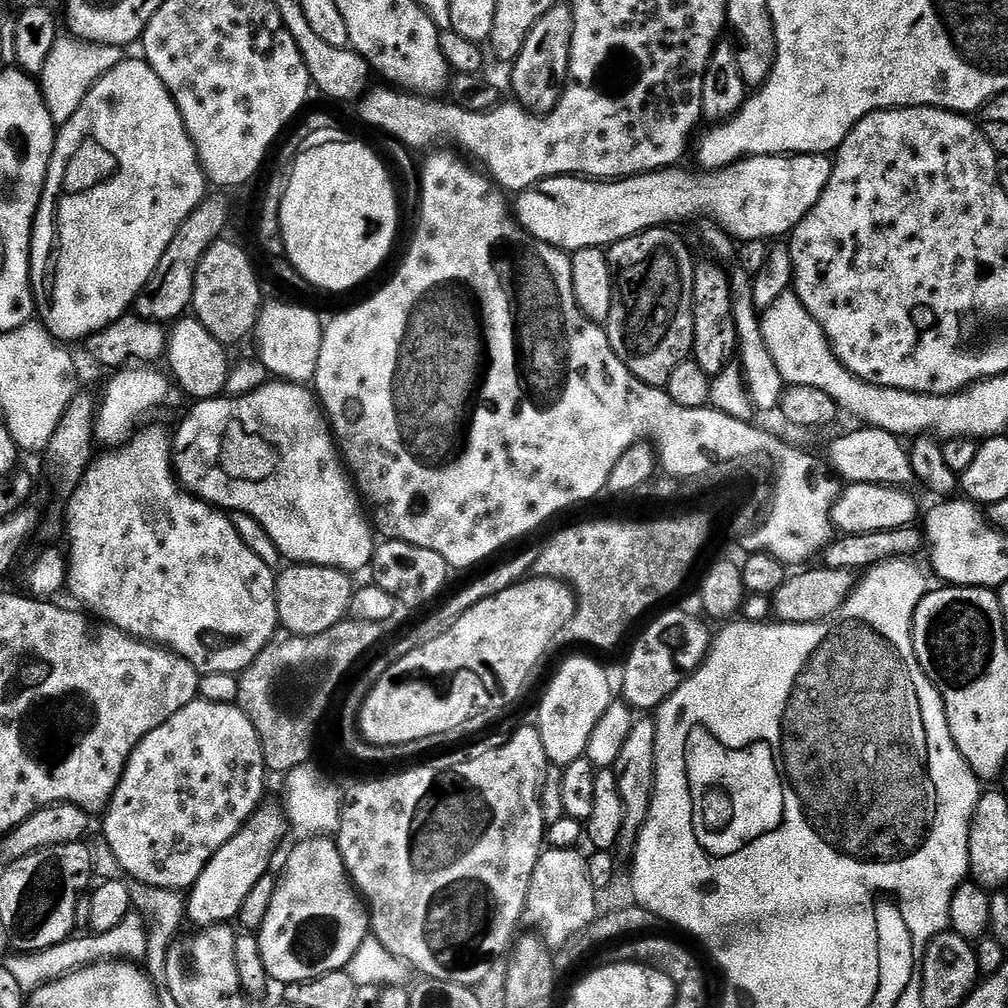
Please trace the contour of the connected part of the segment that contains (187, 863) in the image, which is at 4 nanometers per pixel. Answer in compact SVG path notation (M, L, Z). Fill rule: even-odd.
M199 698L182 706L182 710L178 710L178 714L174 714L169 720L162 722L162 726L147 732L137 742L136 748L128 756L128 765L124 767L124 773L116 792L103 809L103 812L105 811L104 840L108 843L113 858L120 863L121 870L125 872L121 873L133 881L149 886L149 888L191 889L192 885L198 882L202 870L206 870L210 858L214 858L214 854L218 854L218 850L222 850L222 846L226 846L226 842L230 842L230 838L234 838L234 834L238 834L238 830L242 830L244 823L255 814L257 808L261 807L263 800L260 799L264 796L264 776L266 777L266 769L260 735L258 730L254 730L254 722L250 722L250 718L240 707L236 704L206 702Z

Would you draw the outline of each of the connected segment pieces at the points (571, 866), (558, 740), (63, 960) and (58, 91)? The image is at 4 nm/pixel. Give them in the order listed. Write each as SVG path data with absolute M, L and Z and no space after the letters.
M545 847L538 858L538 866L534 866L534 878L530 882L530 894L528 895L528 908L530 916L540 923L539 931L549 945L565 944L570 937L577 936L586 926L590 926L590 922L598 915L596 896L598 896L598 890L590 882L588 856L585 853L580 853L580 850L576 848Z
M572 656L556 672L540 700L540 713L534 720L542 734L542 746L546 746L548 763L563 766L581 759L587 753L590 734L598 726L598 718L606 714L614 699L608 672L596 660L584 656Z
M131 912L118 926L114 926L113 930L87 934L88 936L71 936L62 943L40 952L9 955L6 958L9 959L4 962L4 967L18 982L19 988L25 994L31 994L44 984L60 980L76 970L89 967L92 964L143 961L147 954L148 932L149 928L144 916L138 912Z
M68 38L65 44L63 41L62 52L63 48L64 56L53 54L46 58L46 66L42 66L38 77L46 110L50 110L50 118L57 126L70 122L70 118L74 118L74 110L82 106L86 94L90 94L94 85L126 58L124 48L115 48L112 44L89 44L77 38Z

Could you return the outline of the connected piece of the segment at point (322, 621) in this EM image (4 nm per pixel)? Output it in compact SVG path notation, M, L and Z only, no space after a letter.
M293 563L286 568L276 578L279 627L283 631L285 628L285 633L317 636L341 623L352 612L354 583L349 573L343 572L341 568L327 568L317 564Z

